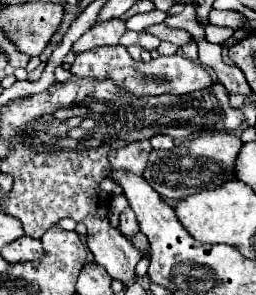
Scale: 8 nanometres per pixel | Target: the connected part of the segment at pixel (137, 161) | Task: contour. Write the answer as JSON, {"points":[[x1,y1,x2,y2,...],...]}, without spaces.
{"points":[[149,141,127,143,125,147,109,153,109,163,113,169,125,169,135,175,143,175,151,149,153,147,149,145]]}

